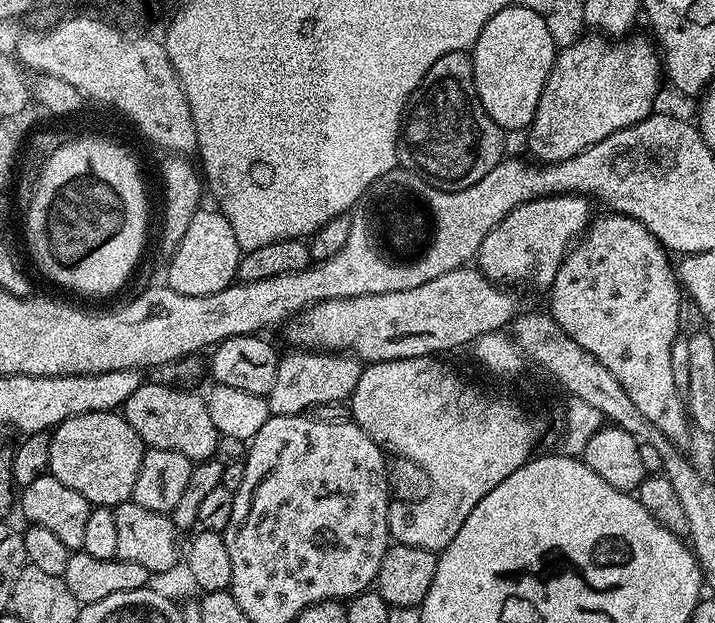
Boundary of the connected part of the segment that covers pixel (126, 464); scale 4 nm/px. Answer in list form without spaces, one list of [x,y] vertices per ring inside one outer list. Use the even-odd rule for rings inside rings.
[[[116,410],[78,414],[56,425],[51,429],[50,435],[52,441],[48,472],[54,478],[58,478],[58,482],[70,486],[70,490],[78,490],[78,494],[82,494],[82,498],[86,498],[93,506],[115,509],[116,505],[131,501],[134,482],[138,482],[138,470],[142,466],[146,445],[138,438],[138,434],[134,434],[134,426],[126,422],[124,415]]]

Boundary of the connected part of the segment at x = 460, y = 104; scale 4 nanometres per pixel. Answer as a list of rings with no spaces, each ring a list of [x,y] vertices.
[[[447,52],[442,58],[438,58],[434,62],[434,66],[428,68],[428,73],[422,78],[422,82],[414,90],[414,94],[408,99],[408,107],[406,115],[403,117],[400,125],[400,142],[398,145],[398,164],[401,169],[410,171],[416,176],[420,176],[432,184],[435,188],[441,188],[447,192],[454,190],[462,190],[466,186],[474,186],[474,182],[478,182],[478,178],[486,178],[486,174],[490,170],[494,170],[494,166],[498,166],[500,160],[505,159],[504,152],[504,136],[505,133],[492,121],[490,114],[486,114],[486,110],[482,106],[482,102],[476,93],[474,86],[474,74],[472,73],[472,57],[468,52]]]

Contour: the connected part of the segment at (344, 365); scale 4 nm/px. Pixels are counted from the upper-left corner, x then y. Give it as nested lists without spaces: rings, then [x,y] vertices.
[[[292,350],[281,355],[278,374],[274,381],[274,390],[266,397],[268,410],[274,416],[299,416],[307,413],[308,408],[320,408],[323,404],[336,404],[339,400],[347,401],[358,386],[358,378],[362,371],[362,364],[355,355],[338,352],[317,352],[315,350]]]

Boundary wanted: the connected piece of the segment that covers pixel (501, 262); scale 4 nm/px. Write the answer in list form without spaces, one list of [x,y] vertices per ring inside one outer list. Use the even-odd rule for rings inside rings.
[[[565,194],[543,196],[510,210],[510,214],[506,214],[506,218],[502,218],[502,222],[498,222],[498,226],[494,226],[494,230],[490,230],[490,234],[486,234],[486,238],[482,238],[480,248],[474,257],[479,271],[483,272],[485,278],[492,281],[493,284],[501,286],[533,284],[536,288],[551,289],[554,278],[570,251],[570,241],[577,234],[583,233],[593,219],[594,211],[592,212],[592,208],[588,204],[591,203],[585,197]]]

